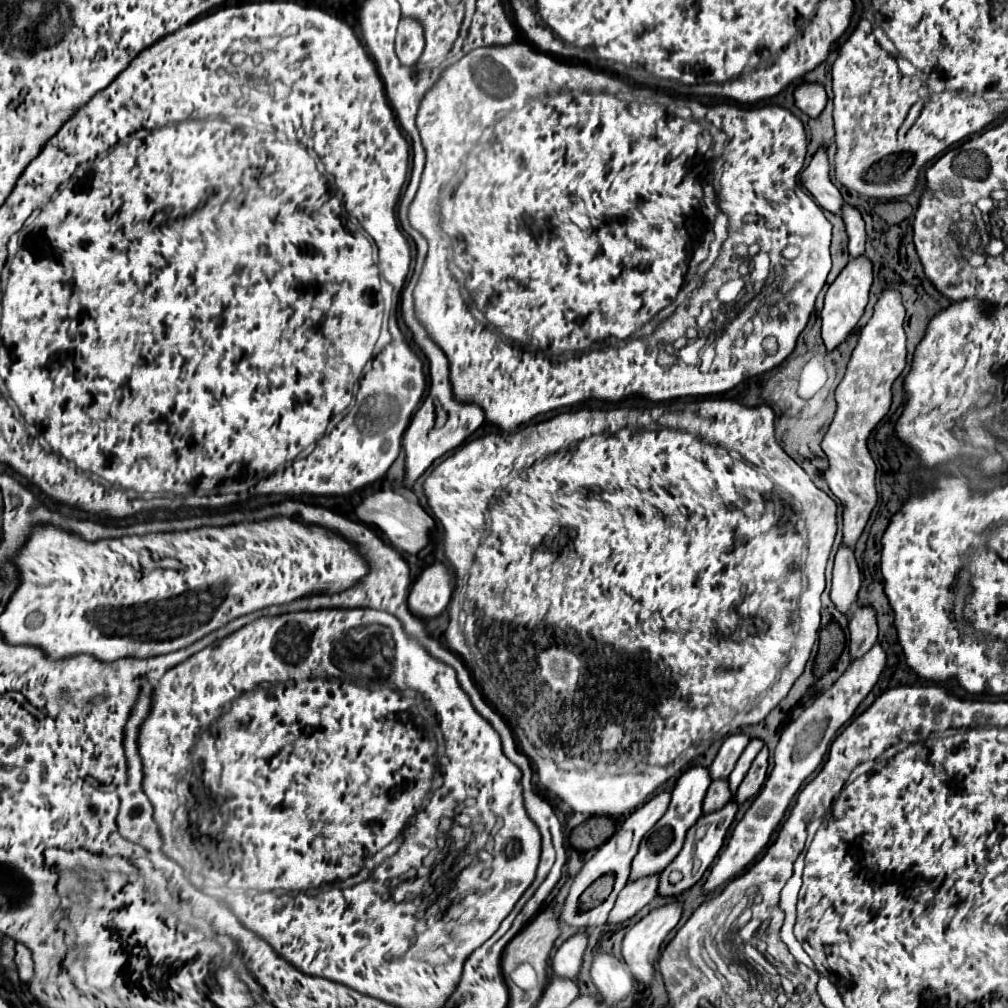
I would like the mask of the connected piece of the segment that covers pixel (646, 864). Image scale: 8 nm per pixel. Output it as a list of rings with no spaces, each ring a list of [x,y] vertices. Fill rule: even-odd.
[[[692,767],[688,769],[676,783],[674,791],[672,791],[672,801],[668,811],[664,813],[664,817],[654,825],[654,829],[650,829],[650,833],[646,833],[646,837],[642,839],[642,845],[638,847],[638,853],[634,855],[634,861],[630,865],[630,877],[628,883],[638,881],[642,877],[650,877],[650,875],[658,875],[662,873],[668,863],[680,853],[682,845],[684,845],[684,837],[686,831],[698,821],[698,817],[702,815],[702,801],[706,795],[706,789],[710,785],[710,775],[706,767]]]

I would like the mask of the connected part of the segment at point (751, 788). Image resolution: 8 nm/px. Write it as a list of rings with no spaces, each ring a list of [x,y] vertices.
[[[764,747],[764,749],[756,755],[756,759],[754,759],[750,771],[746,773],[744,781],[740,783],[738,791],[736,791],[734,797],[732,797],[736,805],[746,803],[750,797],[754,797],[754,795],[760,791],[760,787],[762,787],[762,783],[764,783],[764,779],[766,779],[766,769],[768,769],[768,749]]]

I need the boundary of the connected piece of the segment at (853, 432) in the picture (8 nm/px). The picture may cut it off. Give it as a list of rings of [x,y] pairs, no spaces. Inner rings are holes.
[[[884,291],[874,307],[872,319],[862,327],[858,345],[850,357],[846,375],[836,389],[836,415],[824,435],[822,451],[830,461],[826,481],[832,493],[844,507],[844,545],[854,547],[864,533],[870,513],[878,501],[874,475],[876,465],[870,457],[866,441],[878,421],[888,413],[892,405],[892,383],[900,377],[906,367],[906,335],[902,329],[904,307],[896,291]]]

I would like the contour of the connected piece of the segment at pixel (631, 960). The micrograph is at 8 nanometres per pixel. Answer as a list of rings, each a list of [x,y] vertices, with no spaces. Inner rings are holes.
[[[672,901],[664,907],[658,907],[654,911],[650,911],[642,921],[638,921],[624,937],[624,943],[622,943],[622,957],[630,969],[630,973],[634,975],[636,981],[640,981],[642,985],[650,985],[654,981],[654,967],[656,967],[656,961],[658,961],[658,955],[660,955],[660,947],[666,939],[666,935],[676,927],[676,923],[680,921],[680,915],[682,915],[682,905]]]

